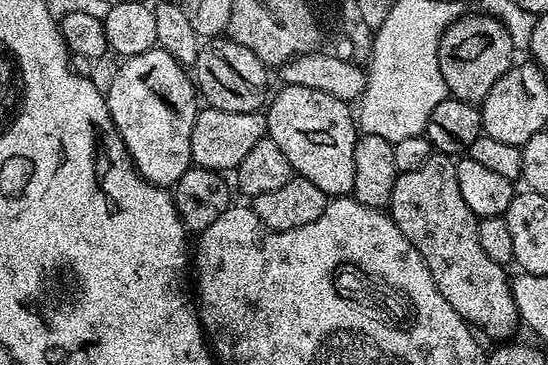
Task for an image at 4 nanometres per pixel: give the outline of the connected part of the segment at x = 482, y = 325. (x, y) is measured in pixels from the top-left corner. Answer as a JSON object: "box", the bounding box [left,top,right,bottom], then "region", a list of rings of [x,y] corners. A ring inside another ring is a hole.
{"box":[388,153,519,340],"region":[[[431,153],[420,168],[398,174],[388,203],[388,213],[394,219],[396,228],[400,228],[402,235],[414,245],[416,252],[424,256],[432,272],[432,280],[436,280],[436,288],[440,288],[444,300],[448,300],[448,304],[452,304],[452,308],[456,308],[458,315],[475,331],[483,330],[488,337],[498,338],[494,340],[506,340],[514,329],[519,329],[518,309],[510,287],[511,275],[506,275],[507,267],[496,264],[496,260],[489,258],[484,248],[480,248],[479,218],[472,208],[468,208],[468,204],[464,204],[464,196],[460,196],[460,180],[456,180],[456,162],[451,155]]]}

